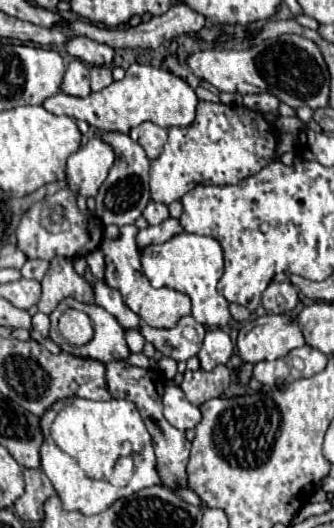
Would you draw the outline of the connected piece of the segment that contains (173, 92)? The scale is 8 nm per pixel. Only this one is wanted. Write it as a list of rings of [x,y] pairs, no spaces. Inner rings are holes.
[[[133,63],[127,69],[123,81],[113,81],[109,87],[91,93],[87,99],[71,97],[59,91],[57,95],[49,97],[43,103],[43,107],[55,115],[65,113],[71,119],[83,119],[99,131],[129,133],[143,121],[151,121],[159,127],[189,127],[195,121],[197,95],[181,77],[173,75],[171,71],[161,71],[157,67]]]

